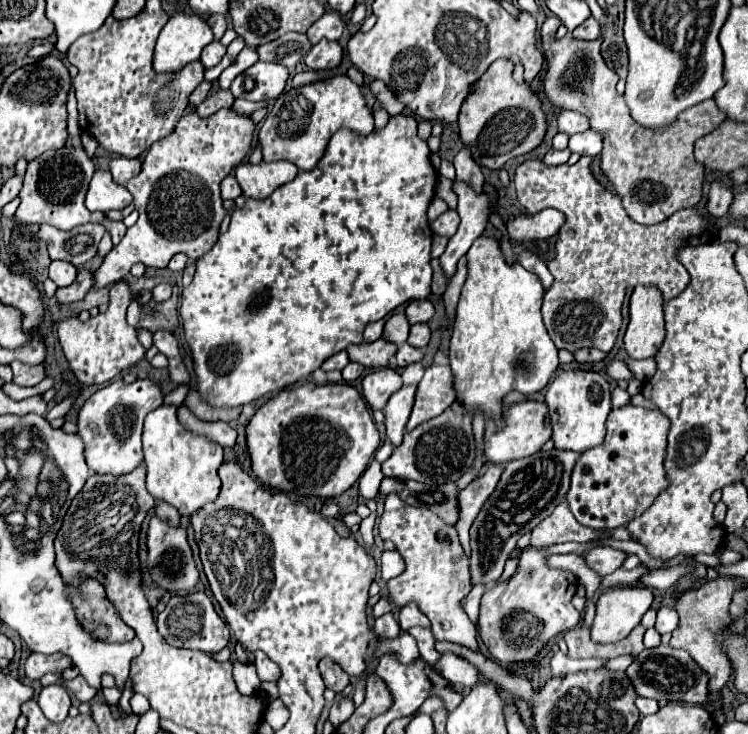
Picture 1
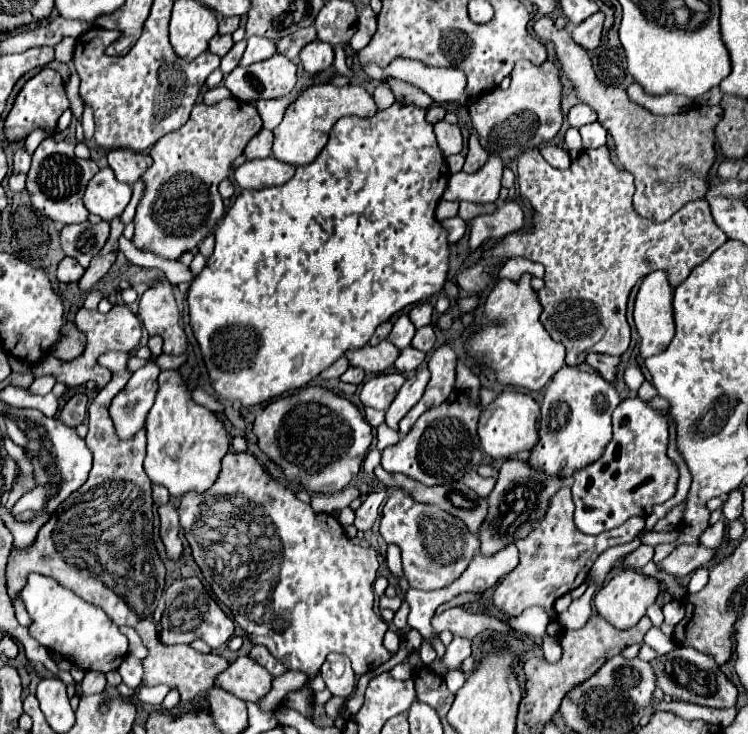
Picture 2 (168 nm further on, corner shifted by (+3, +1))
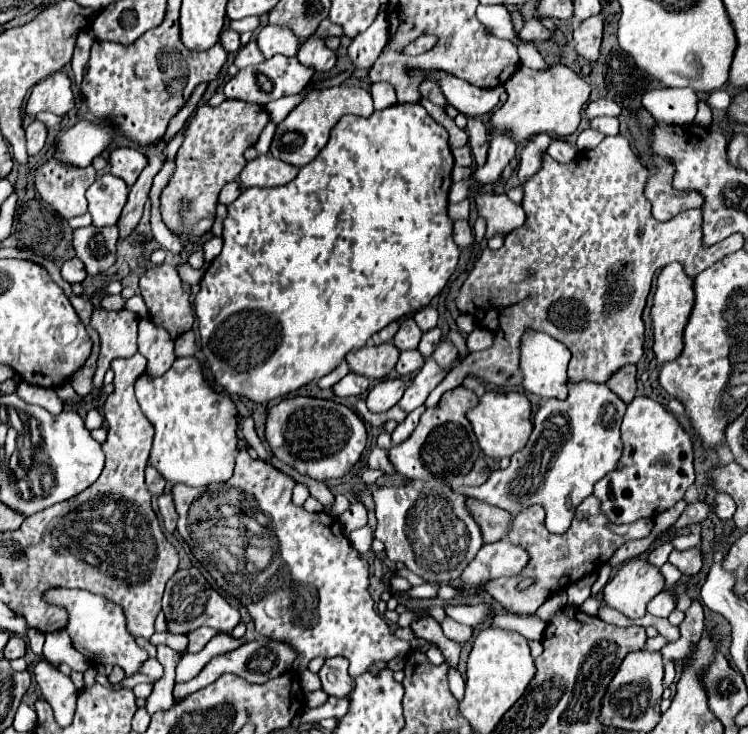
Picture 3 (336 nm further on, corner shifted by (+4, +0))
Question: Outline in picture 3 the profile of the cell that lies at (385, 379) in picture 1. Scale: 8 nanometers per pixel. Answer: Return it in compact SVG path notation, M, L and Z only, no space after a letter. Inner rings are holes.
M382 379L378 381L366 397L366 405L372 413L382 413L394 407L404 393L404 383L400 379Z

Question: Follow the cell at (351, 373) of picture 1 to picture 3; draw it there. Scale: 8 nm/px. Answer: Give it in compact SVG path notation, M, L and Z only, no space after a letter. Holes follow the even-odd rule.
M348 373L342 381L338 381L334 385L334 393L338 397L352 397L352 395L362 395L368 389L370 381L364 375L356 375L356 373Z

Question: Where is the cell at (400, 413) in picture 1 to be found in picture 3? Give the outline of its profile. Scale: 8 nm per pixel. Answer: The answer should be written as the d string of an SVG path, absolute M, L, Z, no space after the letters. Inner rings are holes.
M428 359L424 363L424 367L412 379L408 389L404 391L404 395L398 403L402 407L402 411L410 413L414 407L420 407L426 401L426 397L430 395L430 391L444 379L444 375L446 375L446 371L442 371L434 359Z

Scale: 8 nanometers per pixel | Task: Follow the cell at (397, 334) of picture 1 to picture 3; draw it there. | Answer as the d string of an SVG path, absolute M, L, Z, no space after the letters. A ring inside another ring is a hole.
M404 319L400 323L400 329L394 337L394 345L400 349L400 351L406 351L406 349L416 349L418 347L418 341L422 337L422 331L418 329L418 325L414 323L414 319Z

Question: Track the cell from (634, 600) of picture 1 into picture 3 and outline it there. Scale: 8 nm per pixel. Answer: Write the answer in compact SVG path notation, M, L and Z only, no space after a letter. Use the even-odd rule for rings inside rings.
M644 559L624 563L606 583L602 599L608 607L618 609L628 619L646 615L646 605L664 589L664 577Z

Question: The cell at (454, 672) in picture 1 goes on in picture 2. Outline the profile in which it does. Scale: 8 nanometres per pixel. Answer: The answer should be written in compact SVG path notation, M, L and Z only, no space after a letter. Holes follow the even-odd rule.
M453 636L453 642L447 646L447 654L443 660L435 660L433 664L429 664L429 668L437 674L445 674L447 668L461 668L461 662L465 658L471 656L471 640L469 638L461 638L461 636Z

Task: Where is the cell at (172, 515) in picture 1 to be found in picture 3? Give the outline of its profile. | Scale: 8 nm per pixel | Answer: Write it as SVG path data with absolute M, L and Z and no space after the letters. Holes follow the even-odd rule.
M148 465L148 469L146 469L146 485L148 485L148 491L152 495L160 497L164 493L166 481L160 477L160 473L156 473L156 469L150 469L150 465Z

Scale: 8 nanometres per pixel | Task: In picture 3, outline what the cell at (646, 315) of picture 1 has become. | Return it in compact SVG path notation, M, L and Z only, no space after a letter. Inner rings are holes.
M680 263L666 265L656 277L656 289L654 289L654 299L652 299L652 309L650 309L652 331L654 331L652 351L654 351L654 355L660 363L662 361L672 361L674 357L680 355L680 351L682 351L682 331L684 331L684 325L686 325L686 315L690 315L692 301L694 301L692 279L684 273L682 265Z

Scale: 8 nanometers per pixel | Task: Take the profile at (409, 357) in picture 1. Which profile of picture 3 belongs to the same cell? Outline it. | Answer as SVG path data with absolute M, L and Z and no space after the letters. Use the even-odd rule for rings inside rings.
M402 351L400 353L400 359L396 363L396 371L398 375L408 375L408 373L414 373L418 371L420 367L424 365L424 357L420 355L420 351Z

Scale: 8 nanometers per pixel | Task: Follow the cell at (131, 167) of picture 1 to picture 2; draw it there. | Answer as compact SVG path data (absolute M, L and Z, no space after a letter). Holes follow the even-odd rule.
M115 150L115 152L107 154L107 162L121 182L135 184L143 176L143 172L151 166L151 156L149 156L149 152L137 154L137 152Z

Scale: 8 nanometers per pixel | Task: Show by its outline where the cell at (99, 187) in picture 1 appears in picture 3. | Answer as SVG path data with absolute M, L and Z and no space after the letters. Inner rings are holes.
M110 173L96 177L96 181L86 191L92 225L96 227L116 225L122 213L122 205L126 203L126 193L128 193L128 185L122 179Z

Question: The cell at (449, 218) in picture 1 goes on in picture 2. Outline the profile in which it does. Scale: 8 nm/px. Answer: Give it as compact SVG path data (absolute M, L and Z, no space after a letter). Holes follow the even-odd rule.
M459 216L449 218L449 220L443 220L443 226L445 226L447 232L449 232L449 242L451 242L451 244L457 244L457 242L465 236L465 232L467 232L467 224L465 224Z

